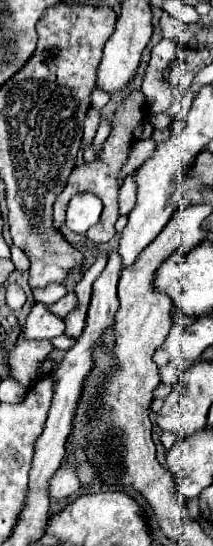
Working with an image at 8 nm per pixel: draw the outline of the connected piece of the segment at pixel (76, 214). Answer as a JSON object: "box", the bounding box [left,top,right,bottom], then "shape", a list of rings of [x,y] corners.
{"box":[65,192,103,234],"shape":[[[79,192],[71,198],[71,202],[67,206],[65,224],[69,230],[73,230],[77,234],[85,234],[91,226],[97,224],[101,210],[103,210],[101,200],[95,194]]]}

